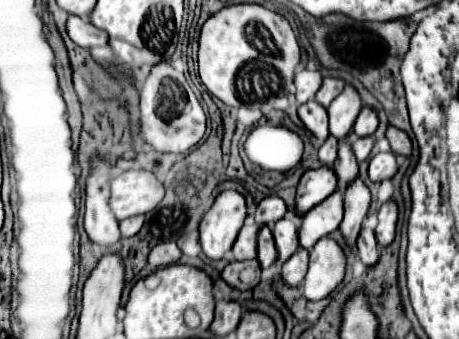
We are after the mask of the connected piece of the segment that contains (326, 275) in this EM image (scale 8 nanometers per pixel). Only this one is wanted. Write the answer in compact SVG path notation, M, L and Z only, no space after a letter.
M321 238L309 250L309 270L301 284L307 300L321 300L329 296L345 274L345 254L331 238Z

